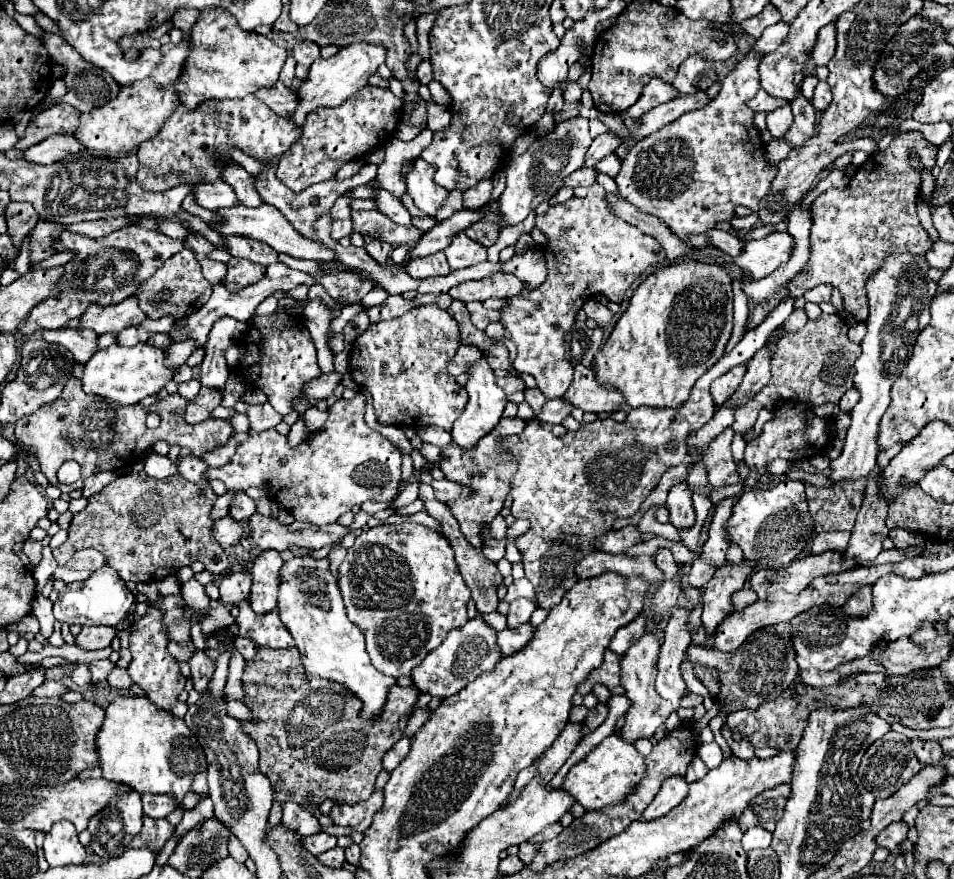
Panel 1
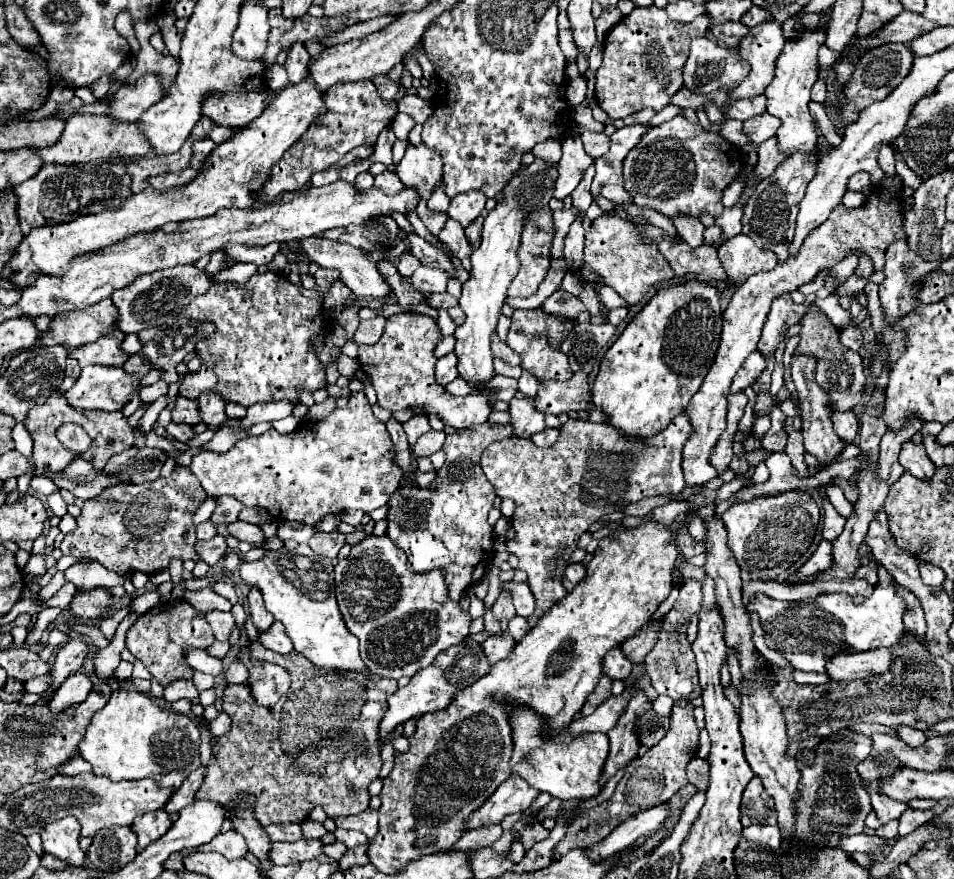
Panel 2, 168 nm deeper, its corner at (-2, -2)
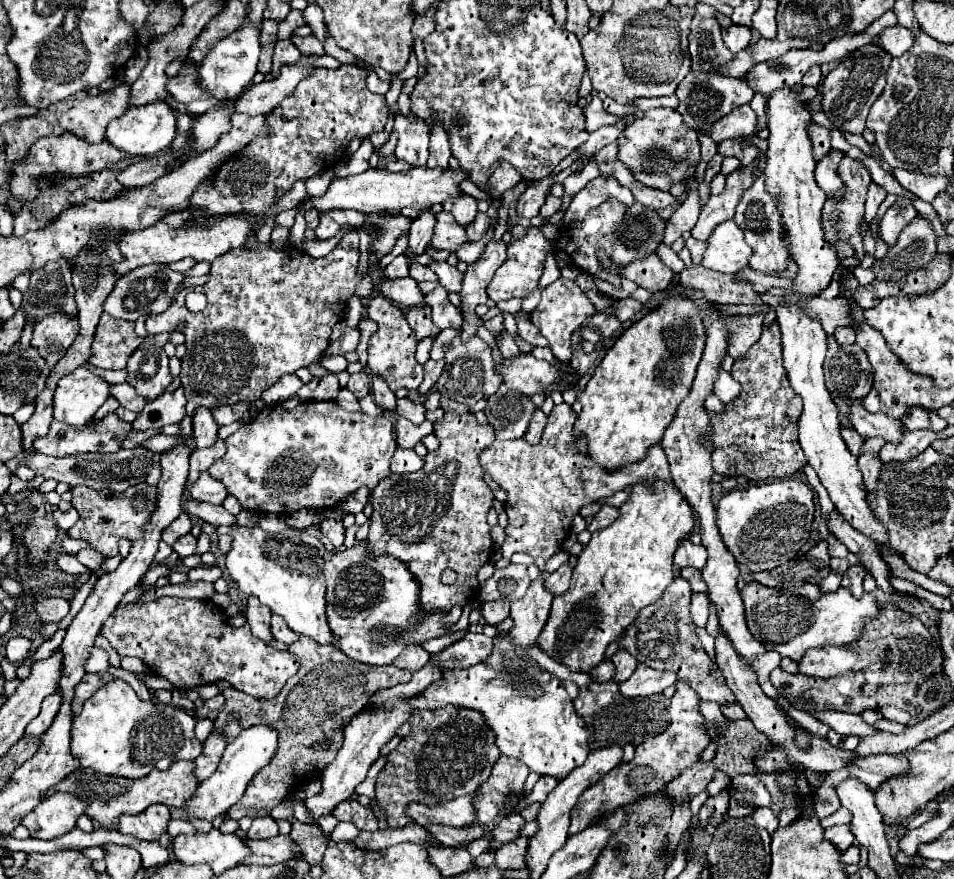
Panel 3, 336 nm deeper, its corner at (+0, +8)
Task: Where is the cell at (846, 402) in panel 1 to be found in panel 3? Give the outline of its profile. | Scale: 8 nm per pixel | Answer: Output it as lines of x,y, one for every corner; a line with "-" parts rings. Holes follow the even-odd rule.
851,426
841,428
841,436
843,436
845,444
849,446
849,450
851,450
855,456
859,456
859,448
861,448
861,444
863,444
863,436
859,436

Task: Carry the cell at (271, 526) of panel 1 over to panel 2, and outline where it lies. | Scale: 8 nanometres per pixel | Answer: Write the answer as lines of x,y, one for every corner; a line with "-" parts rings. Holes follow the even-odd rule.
241,520
233,522
231,526
227,526
227,532
231,536
235,536
235,538
247,542
247,544
251,544
251,546
261,546
263,538
265,538
265,534
263,534
263,530
259,526
249,524
249,522
241,522

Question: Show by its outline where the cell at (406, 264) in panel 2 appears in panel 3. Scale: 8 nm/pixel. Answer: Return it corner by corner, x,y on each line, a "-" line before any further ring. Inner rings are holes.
401,254
397,256
385,270
383,270
383,276
385,278
403,278
403,276
409,276
409,260

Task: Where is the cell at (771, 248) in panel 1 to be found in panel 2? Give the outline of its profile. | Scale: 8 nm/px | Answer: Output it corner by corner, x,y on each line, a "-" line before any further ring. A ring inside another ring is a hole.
745,234
729,238
725,244
719,246
717,252
723,268
737,284
743,284
749,276
757,272
765,272
777,266
775,254
759,250

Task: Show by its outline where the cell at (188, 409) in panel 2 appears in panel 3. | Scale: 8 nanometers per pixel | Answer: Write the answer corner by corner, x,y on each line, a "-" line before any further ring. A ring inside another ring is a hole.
183,388
165,392
151,400
145,406
145,412
131,424
133,430
149,430
149,428
163,428
169,424
179,424
185,418
185,394

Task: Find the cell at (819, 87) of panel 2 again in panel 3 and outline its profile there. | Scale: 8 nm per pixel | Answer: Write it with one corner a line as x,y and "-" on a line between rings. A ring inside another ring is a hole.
811,68
805,76
803,76
803,80
801,80
801,84
803,86
811,86
811,88
819,88
819,84
821,84
821,78
823,78
823,74
821,74
821,68

